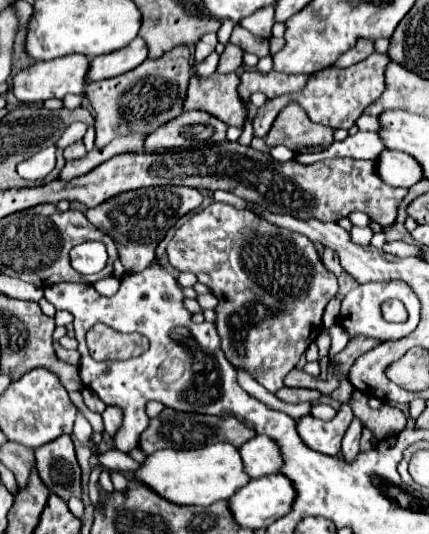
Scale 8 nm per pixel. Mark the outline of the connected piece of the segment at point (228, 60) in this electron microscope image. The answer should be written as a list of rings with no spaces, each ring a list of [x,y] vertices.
[[[227,43],[227,47],[225,47],[225,51],[221,53],[221,57],[219,57],[219,65],[217,65],[217,71],[219,73],[233,73],[233,71],[237,71],[239,67],[241,67],[241,49],[237,47],[237,45],[231,45],[231,43]]]

